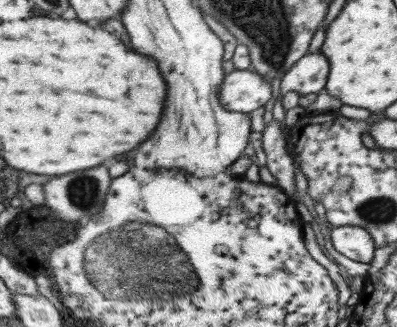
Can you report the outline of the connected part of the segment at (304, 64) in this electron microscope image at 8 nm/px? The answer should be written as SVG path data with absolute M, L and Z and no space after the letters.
M316 51L304 54L281 77L279 91L273 103L272 119L279 123L282 135L288 131L288 126L284 123L285 110L281 105L283 95L290 91L298 92L302 97L308 93L318 93L326 83L326 75L328 61L320 51Z

